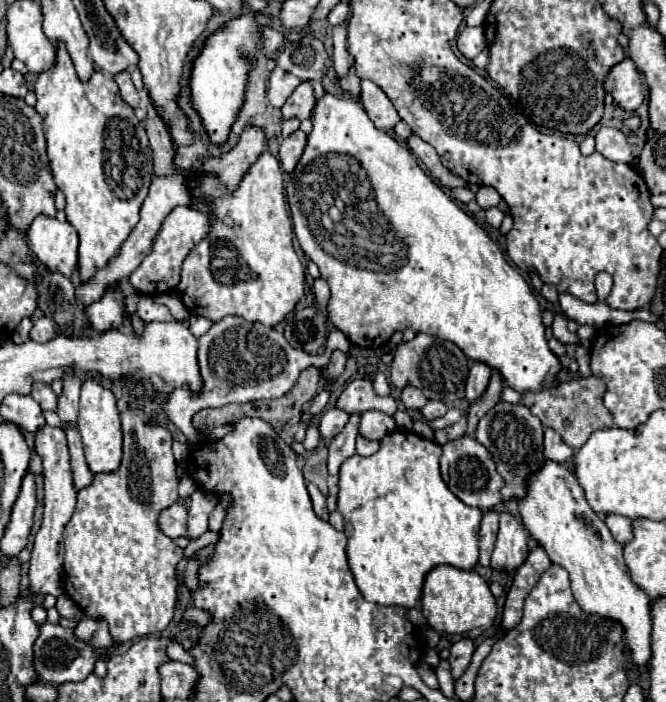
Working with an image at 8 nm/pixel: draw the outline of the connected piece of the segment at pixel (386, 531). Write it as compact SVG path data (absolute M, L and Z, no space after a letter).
M393 431L381 439L379 451L371 457L353 455L339 469L337 509L345 519L347 559L363 597L379 605L401 605L413 609L421 597L425 575L437 565L453 565L471 571L479 561L481 509L465 505L445 485L439 471L441 445L431 443L413 431Z

